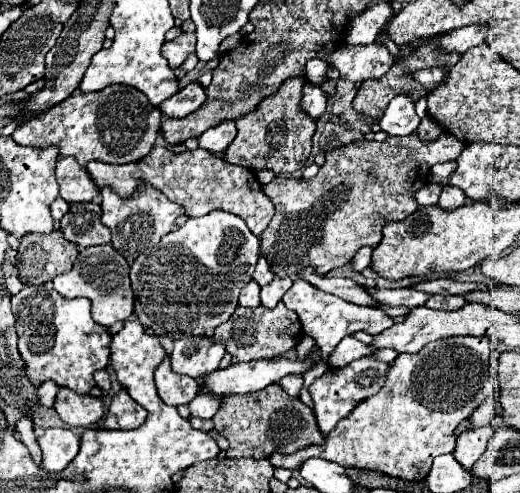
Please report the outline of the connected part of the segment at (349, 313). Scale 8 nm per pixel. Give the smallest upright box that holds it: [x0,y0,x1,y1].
[283,278,393,356]

